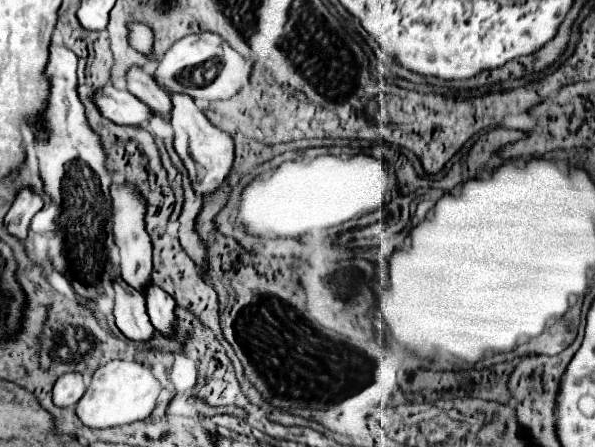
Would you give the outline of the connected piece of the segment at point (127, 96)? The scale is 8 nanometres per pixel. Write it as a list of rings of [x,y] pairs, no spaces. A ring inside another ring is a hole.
[[[113,85],[97,89],[93,93],[93,103],[105,119],[117,125],[141,125],[143,121],[153,117],[149,109],[145,109],[145,103],[141,103],[129,91],[115,89]]]

